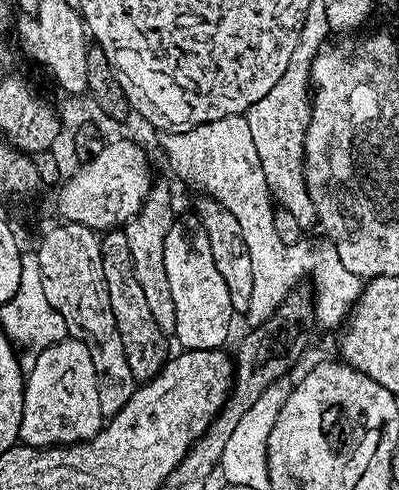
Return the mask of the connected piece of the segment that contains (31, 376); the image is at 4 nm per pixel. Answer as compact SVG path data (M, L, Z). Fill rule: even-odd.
M66 338L60 340L58 344L47 346L47 350L39 354L35 366L25 376L25 401L23 402L20 443L29 444L32 448L84 444L101 429L102 423L97 375L87 346L83 346L83 342L72 338Z

